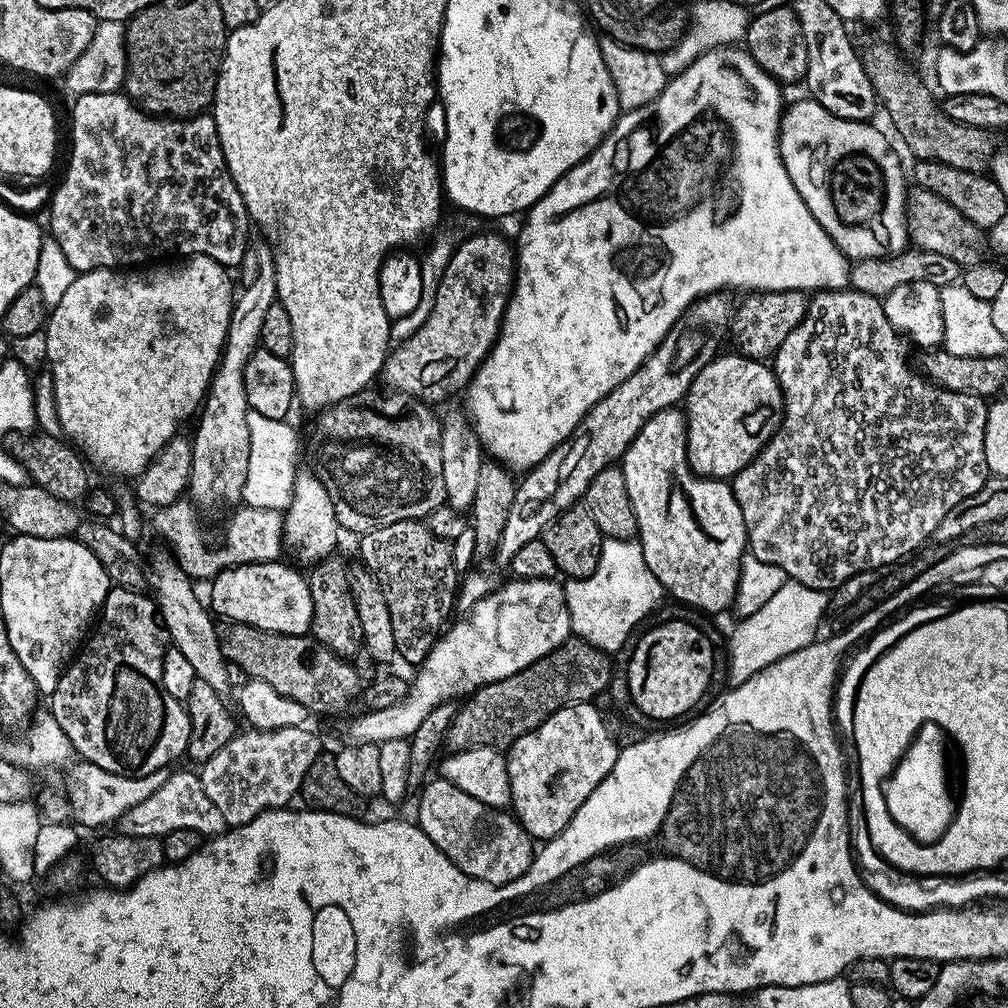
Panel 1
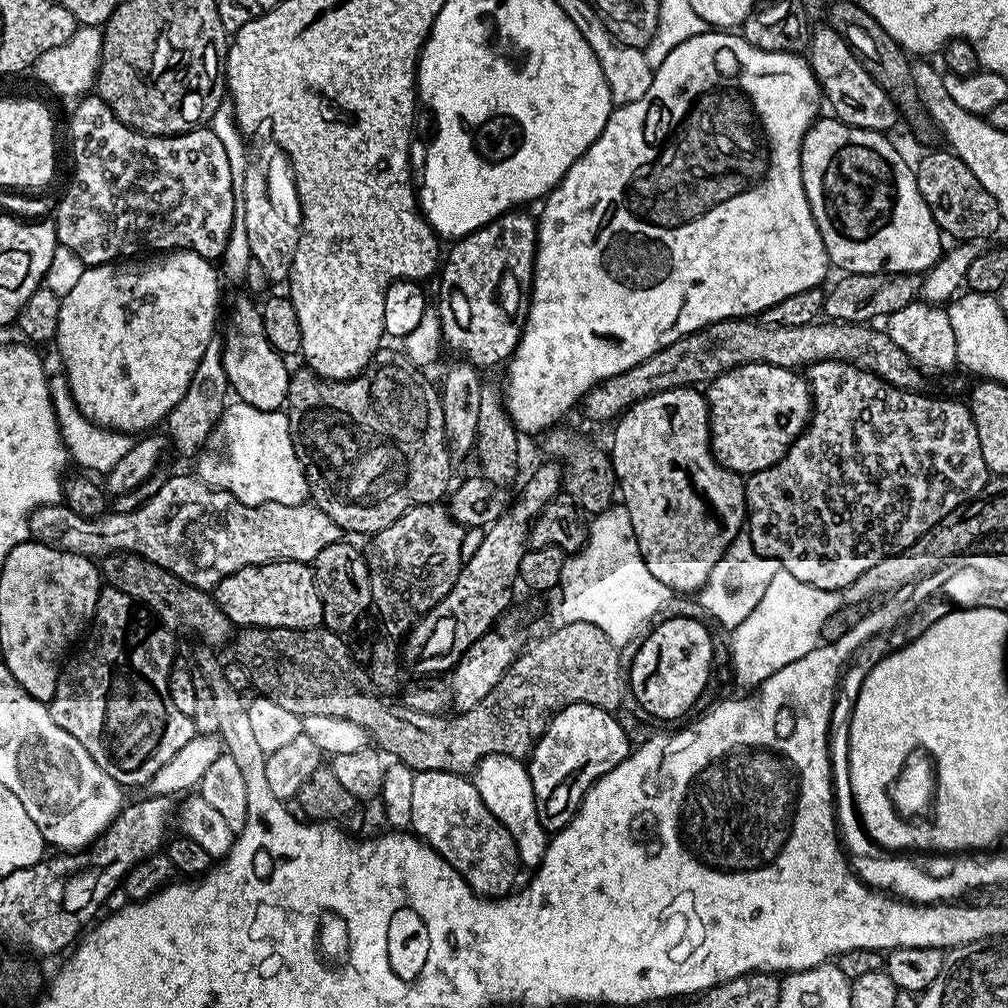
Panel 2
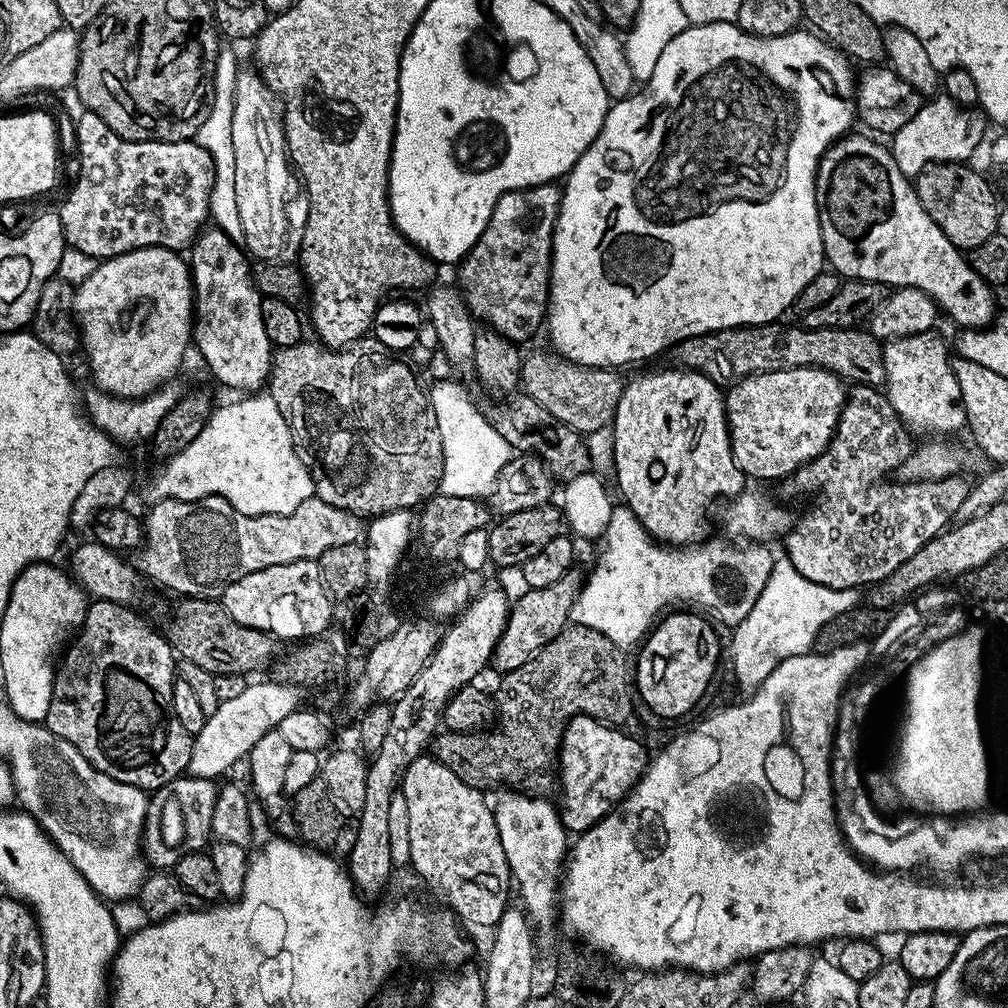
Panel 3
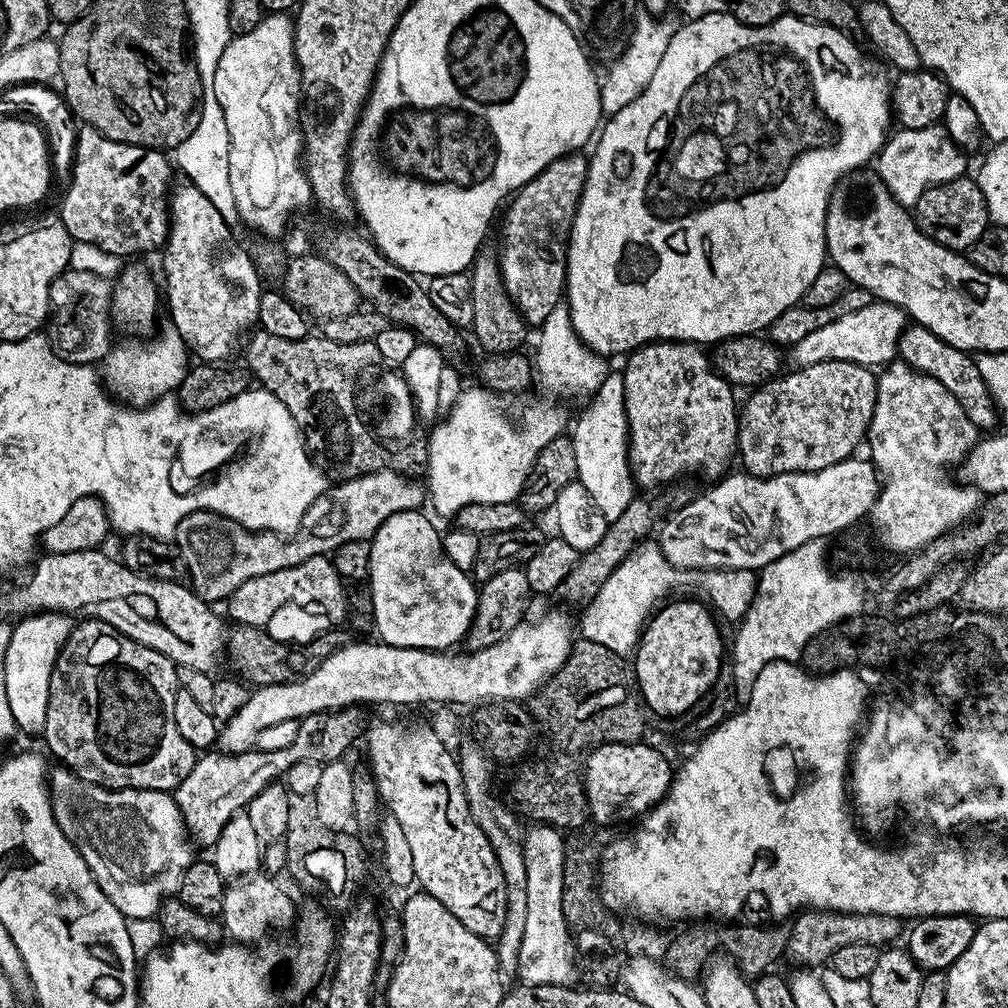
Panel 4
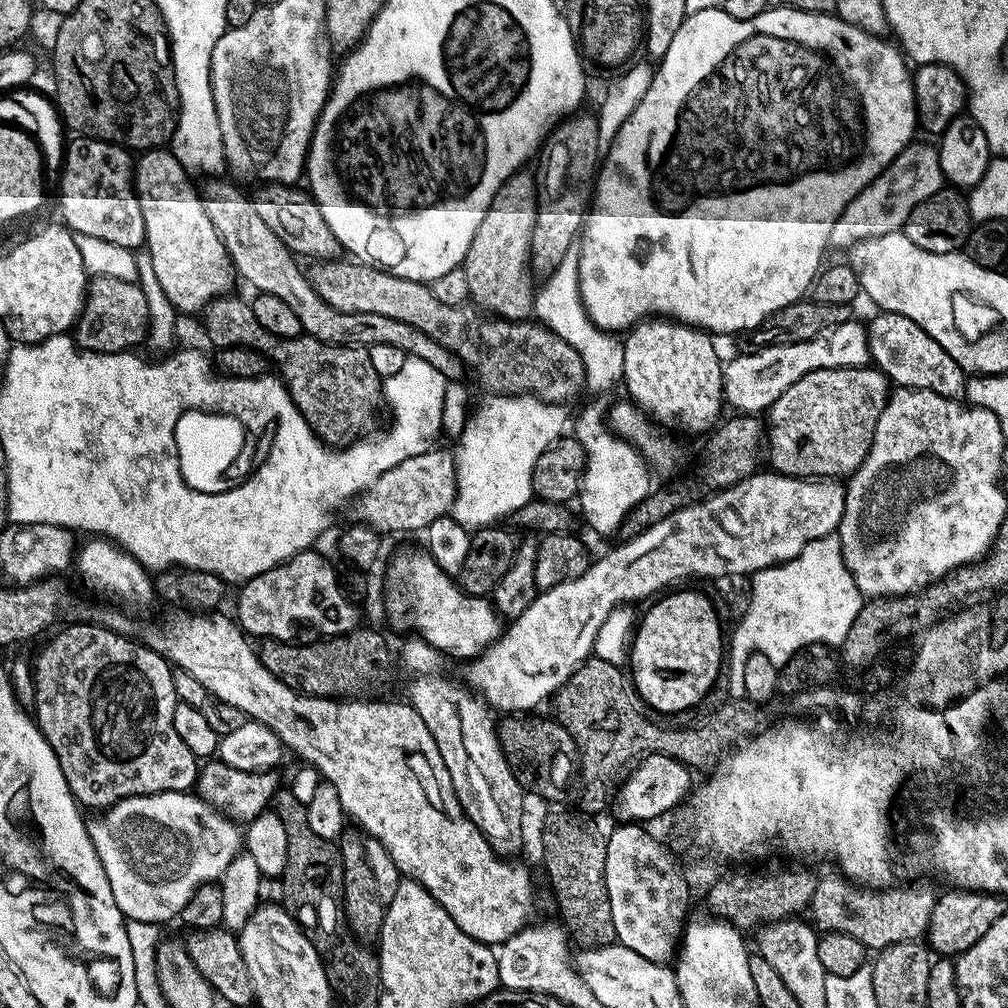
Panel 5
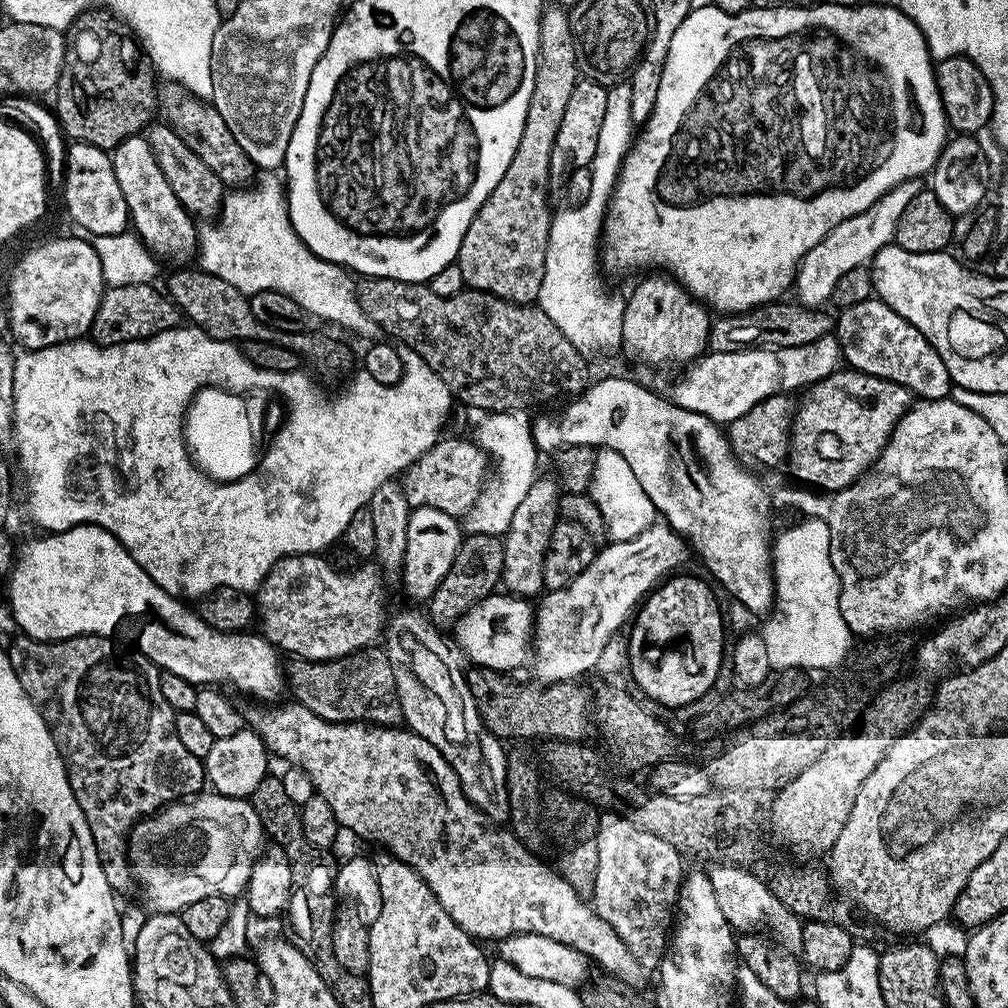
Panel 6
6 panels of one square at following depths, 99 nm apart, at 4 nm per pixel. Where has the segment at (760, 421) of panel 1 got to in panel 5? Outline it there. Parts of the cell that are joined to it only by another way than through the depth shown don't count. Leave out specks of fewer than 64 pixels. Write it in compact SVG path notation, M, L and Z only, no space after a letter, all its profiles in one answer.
M879 368L814 370L786 390L766 410L766 460L771 471L801 478L848 478L862 466L872 445L878 418L890 395L890 381Z

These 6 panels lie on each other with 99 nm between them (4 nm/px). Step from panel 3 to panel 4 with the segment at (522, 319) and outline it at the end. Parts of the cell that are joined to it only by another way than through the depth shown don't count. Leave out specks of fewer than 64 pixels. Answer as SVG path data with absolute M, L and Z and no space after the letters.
M569 154L550 162L546 170L542 170L530 182L526 182L507 201L504 212L504 249L499 249L500 272L504 276L506 294L514 302L514 306L524 315L524 323L539 326L550 318L555 308L561 307L568 287L568 239L572 233L572 223L576 217L576 207L582 198L582 190L588 177L587 155Z

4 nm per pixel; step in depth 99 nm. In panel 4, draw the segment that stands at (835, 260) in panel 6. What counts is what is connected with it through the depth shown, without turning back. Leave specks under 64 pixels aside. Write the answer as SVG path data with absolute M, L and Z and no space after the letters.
M943 125L900 128L896 132L885 141L877 155L876 173L892 197L904 207L915 207L918 198L927 188L967 173L967 155L948 137Z

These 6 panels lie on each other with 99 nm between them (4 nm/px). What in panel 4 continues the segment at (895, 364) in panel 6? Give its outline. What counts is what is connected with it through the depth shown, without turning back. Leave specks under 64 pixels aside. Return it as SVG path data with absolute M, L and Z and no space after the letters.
M908 326L900 335L898 356L903 363L910 365L917 372L940 380L942 386L946 386L946 390L950 390L950 394L958 398L962 410L966 410L966 418L974 422L977 430L992 430L997 427L995 426L996 416L998 417L996 402L992 399L992 392L986 386L982 374L978 374L975 359L969 353L950 346L942 338L935 336L929 328Z

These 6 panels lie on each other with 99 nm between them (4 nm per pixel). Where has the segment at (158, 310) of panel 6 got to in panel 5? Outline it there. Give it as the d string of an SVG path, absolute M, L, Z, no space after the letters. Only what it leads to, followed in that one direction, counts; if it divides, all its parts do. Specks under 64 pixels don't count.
M91 277L84 308L74 325L74 339L85 352L122 352L144 344L149 332L150 300L137 282Z

